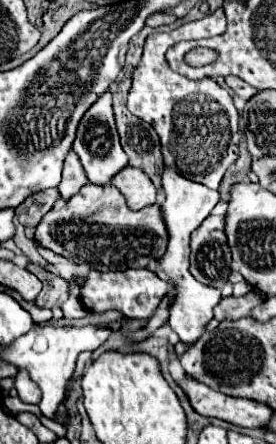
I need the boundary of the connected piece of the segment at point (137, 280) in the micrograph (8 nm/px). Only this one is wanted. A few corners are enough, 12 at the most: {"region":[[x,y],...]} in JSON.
{"region":[[149,269],[89,271],[91,311],[149,319],[167,283]]}

